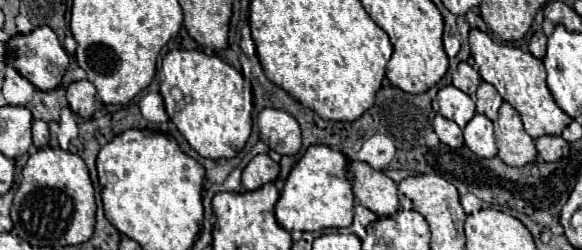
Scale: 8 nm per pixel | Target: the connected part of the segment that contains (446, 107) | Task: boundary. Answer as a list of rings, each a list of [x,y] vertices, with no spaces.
[[[445,86],[437,92],[437,102],[432,104],[434,111],[453,122],[457,122],[459,128],[465,128],[465,124],[475,116],[475,102],[455,86]]]

